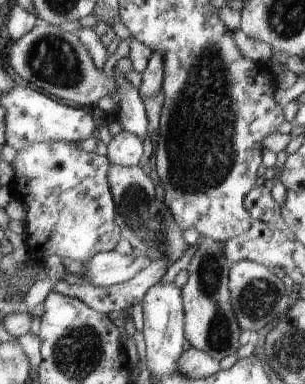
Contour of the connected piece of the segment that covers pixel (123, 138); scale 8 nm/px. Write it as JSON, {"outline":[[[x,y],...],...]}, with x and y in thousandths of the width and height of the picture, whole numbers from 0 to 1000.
{"outline":[[[397,341],[351,380],[351,411],[364,427],[403,435],[456,430],[469,401],[469,372],[456,354],[430,349],[420,341]]]}

